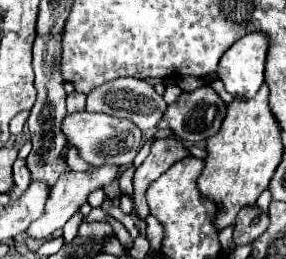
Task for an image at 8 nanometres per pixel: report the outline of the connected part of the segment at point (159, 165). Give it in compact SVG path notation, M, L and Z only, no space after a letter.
M157 139L151 147L149 157L135 169L133 175L133 213L145 221L151 211L145 201L145 191L161 173L165 173L175 161L187 157L187 149L179 139Z

